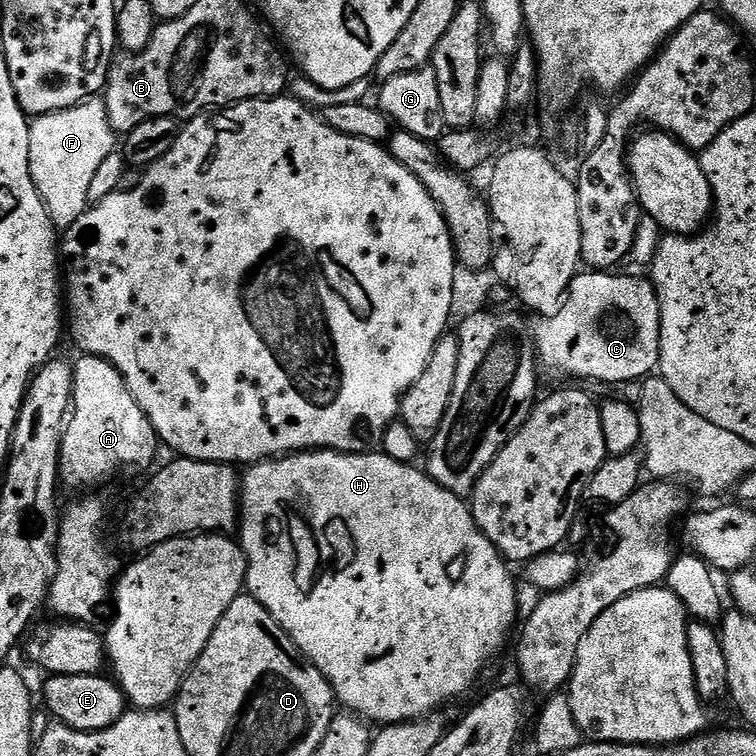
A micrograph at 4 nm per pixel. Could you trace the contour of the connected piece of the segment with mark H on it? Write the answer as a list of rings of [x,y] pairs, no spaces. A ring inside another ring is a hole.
[[[313,450],[311,452],[294,452],[286,456],[278,456],[271,460],[261,460],[260,463],[251,465],[247,469],[248,473],[243,473],[240,485],[240,519],[238,521],[238,543],[244,549],[244,556],[248,560],[248,579],[246,581],[247,591],[290,634],[290,638],[308,657],[318,670],[332,684],[332,692],[336,695],[337,701],[347,711],[371,722],[376,726],[387,726],[390,724],[411,724],[417,720],[423,720],[425,716],[430,716],[441,711],[443,704],[448,704],[451,700],[456,700],[459,696],[464,696],[476,684],[476,679],[480,676],[480,671],[487,666],[488,660],[492,660],[508,644],[508,635],[512,632],[512,627],[516,624],[516,584],[512,581],[512,572],[509,561],[500,555],[499,550],[486,538],[483,530],[476,525],[476,520],[472,516],[471,507],[461,497],[455,496],[450,490],[446,490],[437,480],[432,479],[427,471],[416,469],[412,464],[403,464],[394,458],[385,456],[383,451],[373,450],[370,452],[329,452],[327,450]],[[316,488],[332,488],[332,508],[320,508],[320,492]]]

